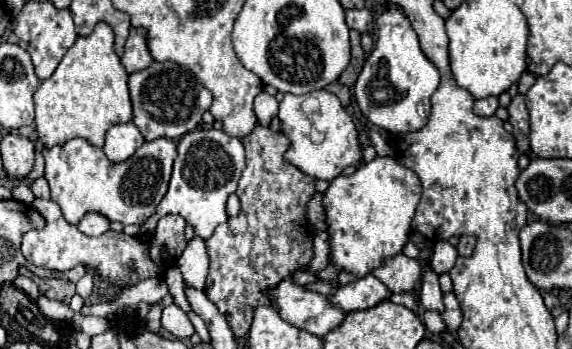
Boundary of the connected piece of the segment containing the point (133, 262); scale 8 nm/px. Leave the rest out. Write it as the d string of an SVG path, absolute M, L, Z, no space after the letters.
M36 198L32 202L32 208L44 216L46 226L42 230L30 230L22 236L22 254L28 262L50 270L60 270L60 272L70 270L78 264L90 266L96 270L96 274L102 280L118 288L130 288L146 278L164 278L168 268L184 252L184 246L186 246L186 238L184 238L186 220L174 214L162 216L158 220L154 234L148 240L142 240L138 236L128 236L124 232L112 232L112 230L104 232L98 238L90 238L86 234L80 234L76 226L64 220L62 210L54 200Z

